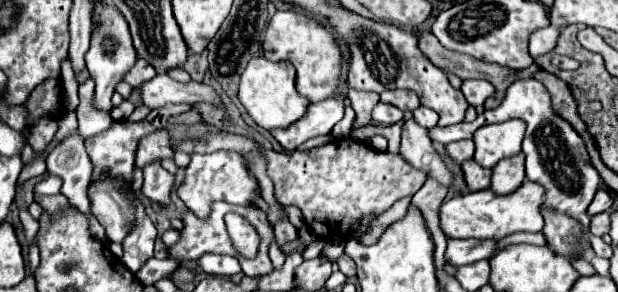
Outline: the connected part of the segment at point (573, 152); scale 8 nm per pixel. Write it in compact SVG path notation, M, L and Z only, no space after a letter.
M515 80L509 86L507 96L501 102L501 106L497 106L495 110L485 110L473 122L461 122L461 124L453 124L453 126L445 126L445 128L437 126L437 128L429 130L429 134L431 134L431 140L449 144L455 140L473 138L473 132L477 128L481 128L489 122L503 122L507 118L521 118L527 122L527 132L525 132L525 140L523 140L523 154L527 158L527 178L545 186L545 204L543 206L547 210L563 212L563 214L571 216L573 220L577 220L581 224L583 236L587 238L589 236L587 206L591 204L591 200L601 184L601 176L589 160L583 138L575 132L575 128L567 120L563 120L553 110L551 94L539 80Z

